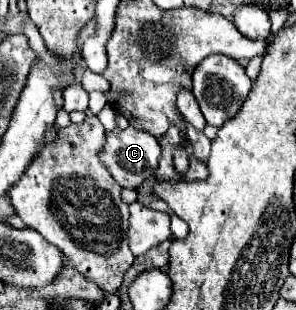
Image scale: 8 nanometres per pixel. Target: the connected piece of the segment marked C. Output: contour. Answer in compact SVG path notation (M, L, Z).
M115 128L113 132L107 134L107 144L105 144L105 152L103 152L103 164L107 164L111 176L129 190L137 190L145 180L149 180L151 176L155 176L155 170L159 168L159 158L161 158L161 144L155 136L151 136L145 130L135 130L135 128L127 128L127 130L119 130Z

